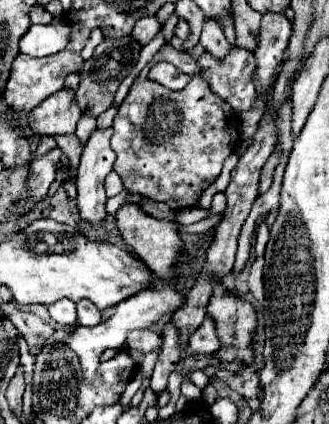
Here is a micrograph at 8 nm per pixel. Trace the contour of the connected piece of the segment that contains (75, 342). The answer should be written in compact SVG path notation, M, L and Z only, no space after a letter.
M164 283L164 285L154 285L154 287L148 287L136 295L132 295L130 299L122 301L118 307L116 307L116 313L108 319L108 321L102 321L100 325L96 327L82 327L78 325L68 337L64 337L64 345L68 345L78 357L80 357L80 363L82 363L82 371L86 373L86 379L92 379L96 369L98 369L98 363L100 363L100 355L106 351L106 349L126 349L128 347L128 333L134 331L134 329L148 329L152 327L160 315L164 313L172 313L176 311L178 307L184 305L184 299L174 291L172 285Z

